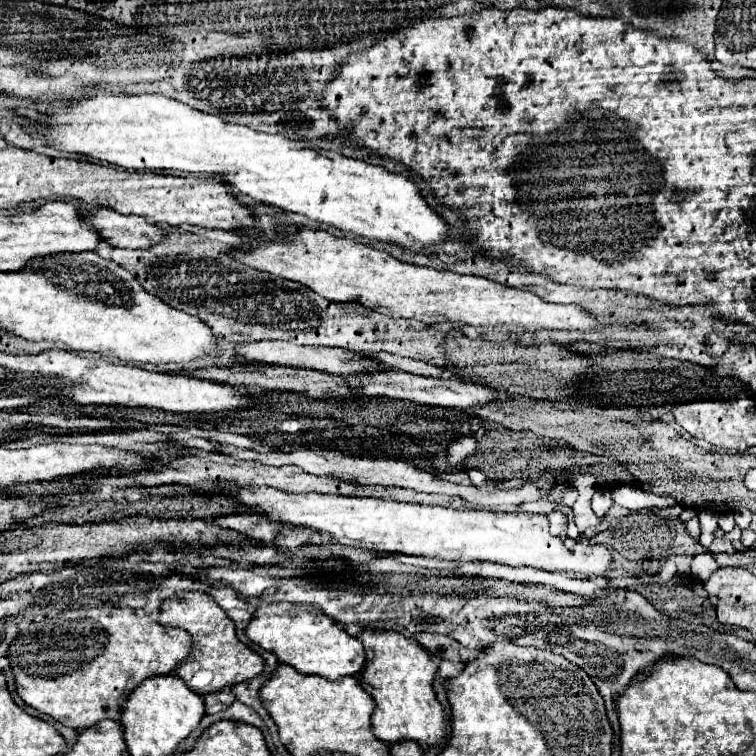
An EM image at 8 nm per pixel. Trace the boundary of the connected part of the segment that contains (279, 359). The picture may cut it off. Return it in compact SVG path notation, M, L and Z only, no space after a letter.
M271 340L271 342L253 342L253 344L245 344L245 346L237 346L235 352L239 356L243 356L247 362L263 362L263 364L277 364L277 366L291 366L291 368L311 368L311 370L319 370L319 372L329 372L329 374L339 374L345 376L347 374L357 374L359 370L377 370L377 362L371 358L365 358L361 354L343 350L343 348L327 348L327 346L297 346L293 342L279 342L279 340Z

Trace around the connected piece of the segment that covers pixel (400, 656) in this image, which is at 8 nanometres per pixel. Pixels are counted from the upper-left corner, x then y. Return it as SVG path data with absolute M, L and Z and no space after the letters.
M363 628L357 634L357 640L363 642L365 654L369 656L359 680L365 688L371 688L371 698L377 706L371 722L375 738L387 744L401 740L413 740L425 746L439 744L445 738L445 712L435 698L431 680L441 660L437 658L435 664L431 654L419 642L393 630Z

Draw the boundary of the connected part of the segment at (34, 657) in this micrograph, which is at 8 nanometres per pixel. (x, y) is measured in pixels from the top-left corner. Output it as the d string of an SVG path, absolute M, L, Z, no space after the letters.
M87 608L87 610L65 610L57 618L43 618L41 622L31 622L25 630L17 634L9 646L9 662L15 676L17 694L21 700L61 722L63 726L81 732L97 724L99 720L111 718L119 720L121 702L131 694L131 690L153 674L171 674L175 666L187 658L191 650L191 636L181 628L167 628L159 622L141 620L131 608Z

